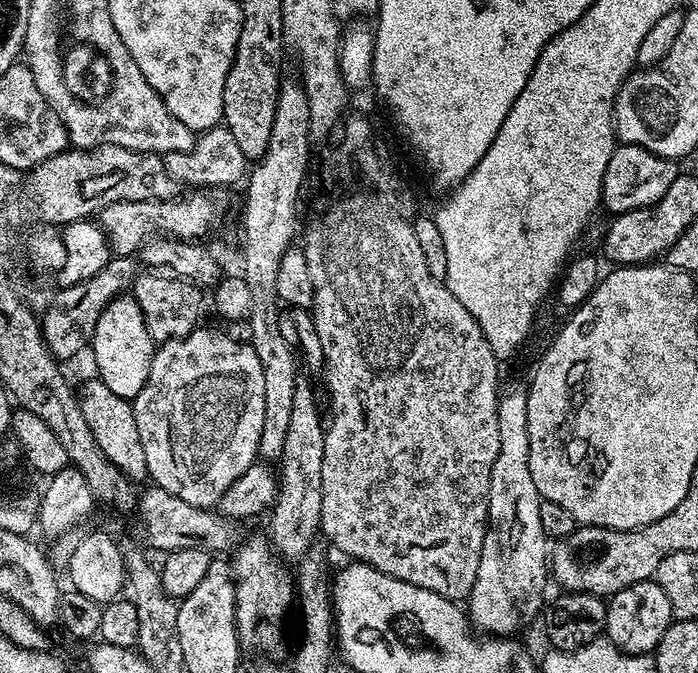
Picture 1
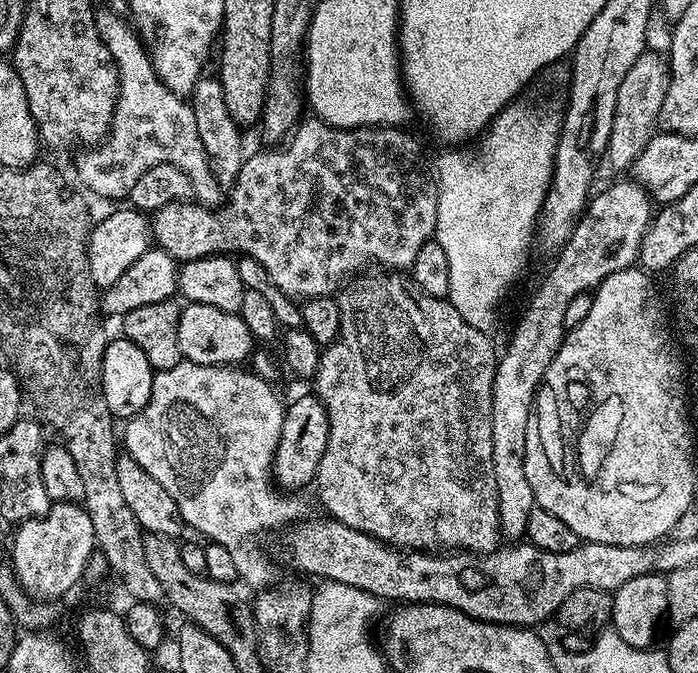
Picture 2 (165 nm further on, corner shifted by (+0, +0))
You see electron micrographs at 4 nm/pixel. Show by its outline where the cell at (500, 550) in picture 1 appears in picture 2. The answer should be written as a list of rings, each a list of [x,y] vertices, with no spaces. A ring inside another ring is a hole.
[[[620,180],[600,193],[597,191],[589,199],[570,238],[560,245],[555,253],[556,261],[549,266],[536,293],[529,298],[508,340],[508,349],[505,352],[503,349],[496,365],[490,430],[494,430],[494,482],[500,495],[500,534],[505,541],[525,539],[528,519],[536,502],[524,465],[526,430],[534,415],[532,403],[536,400],[536,391],[541,391],[546,370],[564,342],[566,302],[570,302],[574,294],[592,292],[610,274],[633,267],[640,253],[641,238],[654,215],[654,204],[648,199],[648,193],[639,184],[628,180]]]

